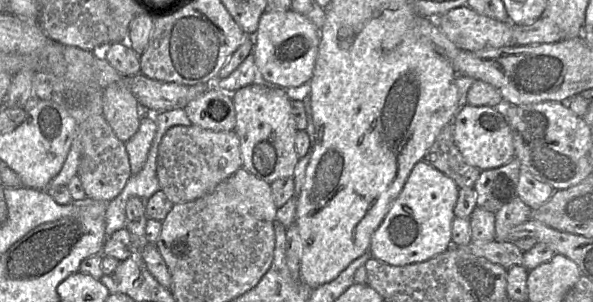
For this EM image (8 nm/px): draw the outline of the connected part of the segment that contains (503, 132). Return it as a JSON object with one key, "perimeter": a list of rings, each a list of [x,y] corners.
{"perimeter":[[[467,103],[458,110],[453,124],[454,143],[468,164],[480,170],[487,170],[500,167],[514,157],[512,133],[502,108],[473,106]]]}

